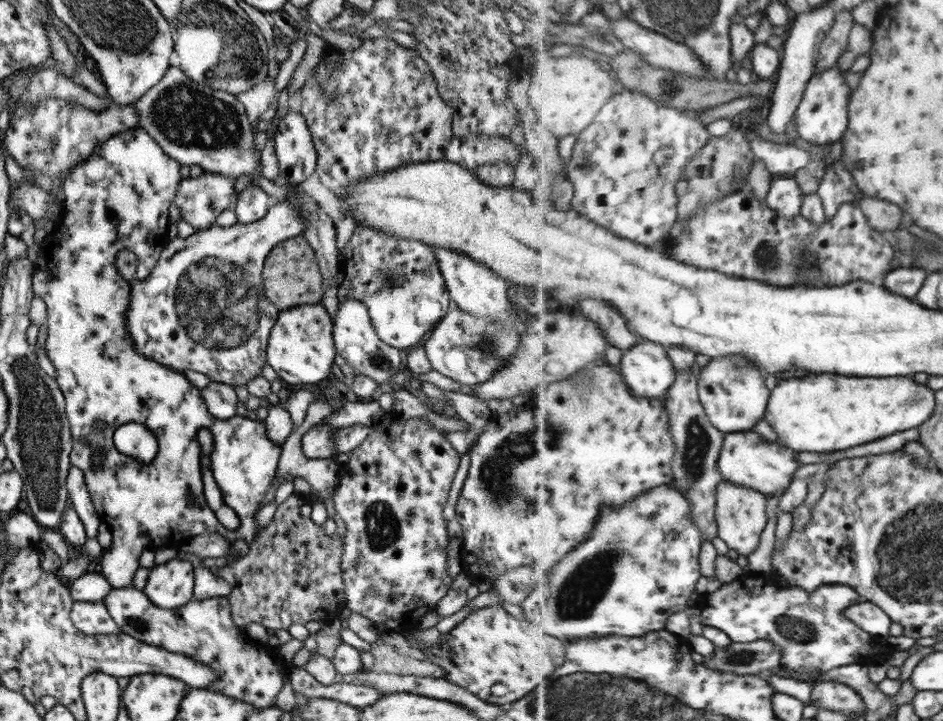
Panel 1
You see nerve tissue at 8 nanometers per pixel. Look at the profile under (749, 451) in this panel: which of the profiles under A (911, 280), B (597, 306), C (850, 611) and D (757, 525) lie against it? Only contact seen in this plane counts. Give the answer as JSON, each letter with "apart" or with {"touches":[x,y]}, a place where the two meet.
{"A":"apart","B":"apart","C":"apart","D":{"touches":[746,486]}}

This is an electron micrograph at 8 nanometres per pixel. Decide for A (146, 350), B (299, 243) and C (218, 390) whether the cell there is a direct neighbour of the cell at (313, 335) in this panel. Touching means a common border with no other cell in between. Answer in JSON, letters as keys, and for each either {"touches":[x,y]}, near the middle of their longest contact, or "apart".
{"A":{"touches":[267,337]},"B":{"touches":[298,305]},"C":"apart"}

